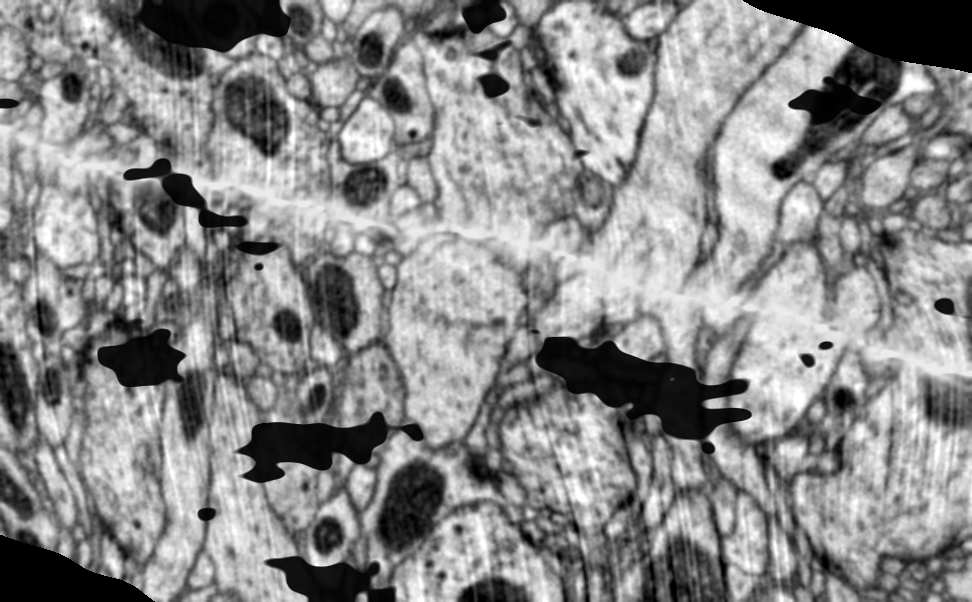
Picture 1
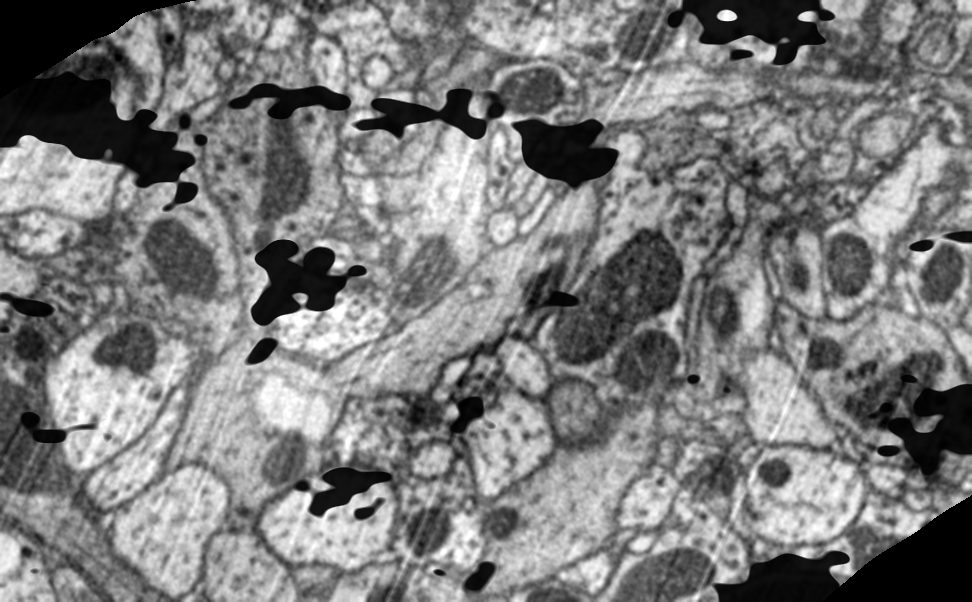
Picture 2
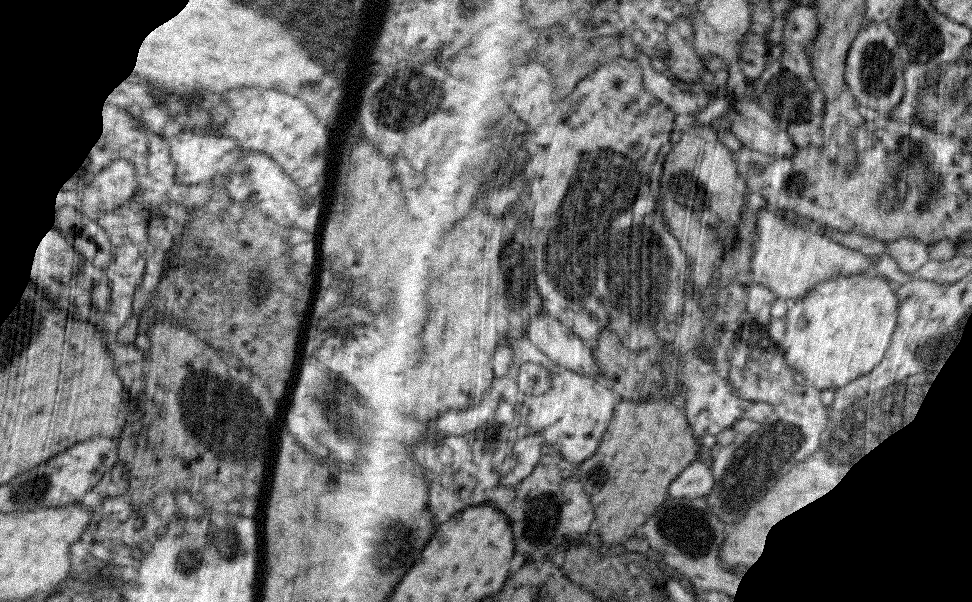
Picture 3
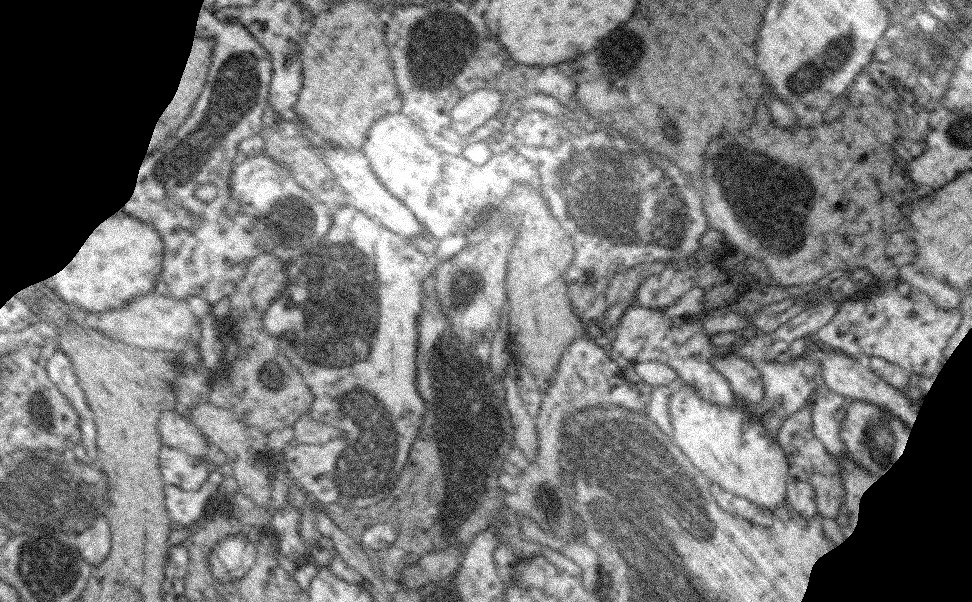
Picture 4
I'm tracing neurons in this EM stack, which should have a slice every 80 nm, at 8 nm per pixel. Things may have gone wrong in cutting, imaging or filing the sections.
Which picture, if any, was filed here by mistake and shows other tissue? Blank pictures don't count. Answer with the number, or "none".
1

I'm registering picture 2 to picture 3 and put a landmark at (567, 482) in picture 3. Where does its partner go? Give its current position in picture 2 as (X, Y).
(465, 513)

